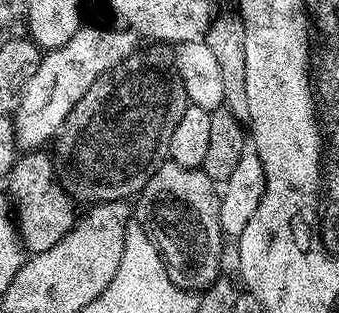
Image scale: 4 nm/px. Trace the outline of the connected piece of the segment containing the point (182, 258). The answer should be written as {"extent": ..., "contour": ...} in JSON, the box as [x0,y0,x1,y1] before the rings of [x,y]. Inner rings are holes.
{"extent":[137,162,225,293],"contour":[[[170,162],[155,171],[137,197],[138,223],[142,224],[144,232],[159,249],[171,281],[186,292],[202,293],[220,279],[219,263],[223,260],[225,237],[219,221],[219,198],[216,181],[210,180],[202,168],[186,168]]]}

